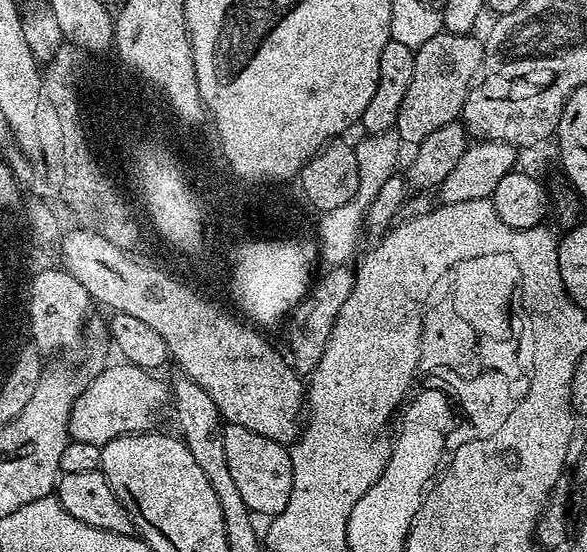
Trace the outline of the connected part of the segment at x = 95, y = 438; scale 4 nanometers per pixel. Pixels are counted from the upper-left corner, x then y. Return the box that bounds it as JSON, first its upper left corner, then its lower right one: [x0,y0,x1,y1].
[69,361,171,448]

